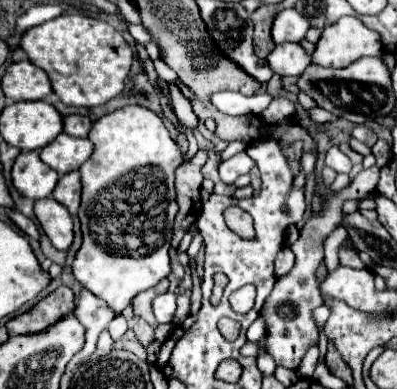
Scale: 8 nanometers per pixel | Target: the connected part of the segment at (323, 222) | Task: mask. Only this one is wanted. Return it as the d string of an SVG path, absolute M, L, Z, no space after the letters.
M370 167L364 169L362 173L358 173L358 177L342 191L338 191L336 195L328 195L326 197L326 207L324 213L320 217L310 217L304 225L304 229L300 231L300 237L296 243L290 245L290 249L296 255L296 263L290 269L290 273L286 273L284 277L278 277L274 283L272 293L268 295L260 317L266 321L266 347L264 351L270 353L276 361L276 365L282 365L286 369L298 369L302 357L306 355L306 351L318 343L320 337L320 329L312 317L312 311L316 307L320 307L324 303L320 289L318 289L318 277L316 277L316 269L320 265L320 261L324 259L324 239L328 237L330 231L334 231L340 223L338 217L338 209L342 207L342 203L346 199L360 199L366 193L370 193L372 189L376 189L378 183L378 175L380 175L380 167Z

